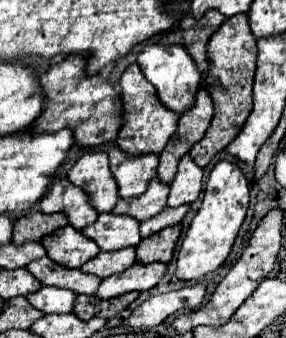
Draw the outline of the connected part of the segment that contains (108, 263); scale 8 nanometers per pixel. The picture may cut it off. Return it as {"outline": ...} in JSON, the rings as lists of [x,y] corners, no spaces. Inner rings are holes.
{"outline":[[[120,249],[116,253],[104,253],[100,251],[94,259],[86,261],[80,269],[84,273],[90,273],[90,275],[96,275],[100,279],[106,279],[114,273],[122,273],[126,271],[130,265],[136,263],[136,249]]]}

